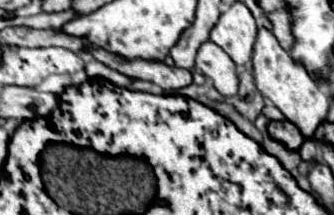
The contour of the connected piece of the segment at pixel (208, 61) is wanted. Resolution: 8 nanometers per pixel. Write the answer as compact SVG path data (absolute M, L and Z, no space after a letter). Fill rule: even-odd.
M211 40L201 44L195 58L195 68L203 72L207 78L211 78L215 88L223 96L233 96L237 92L239 80L235 72L235 62L223 48L213 44Z

